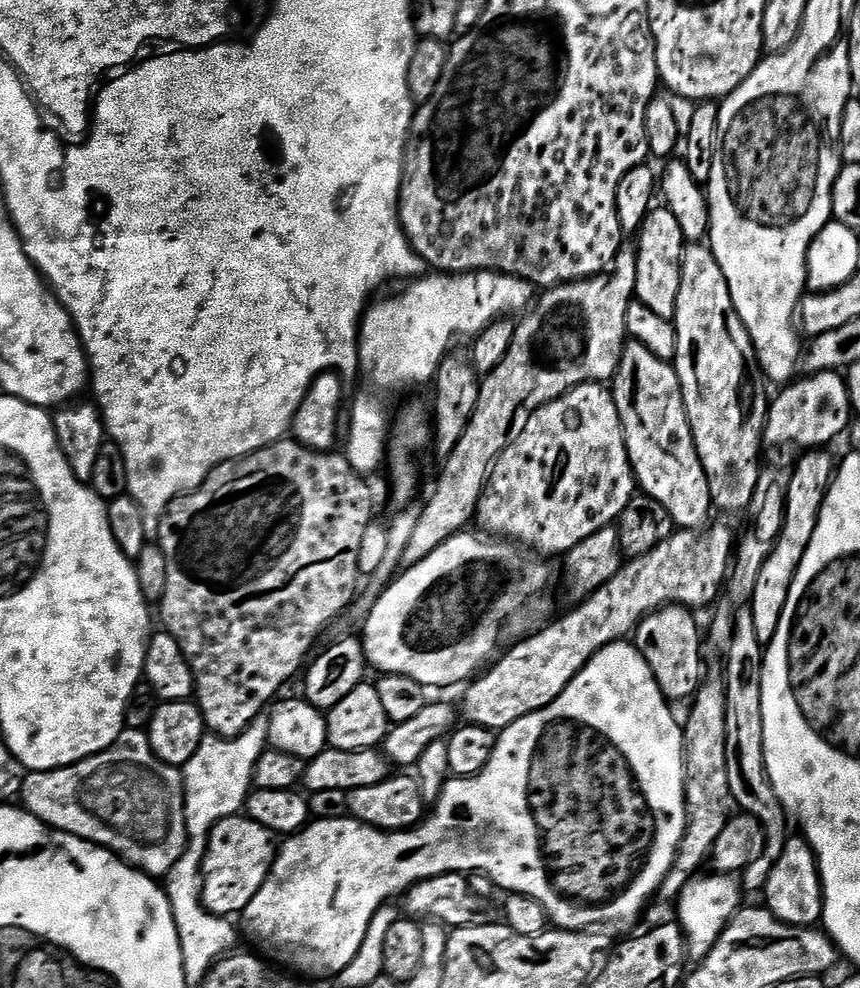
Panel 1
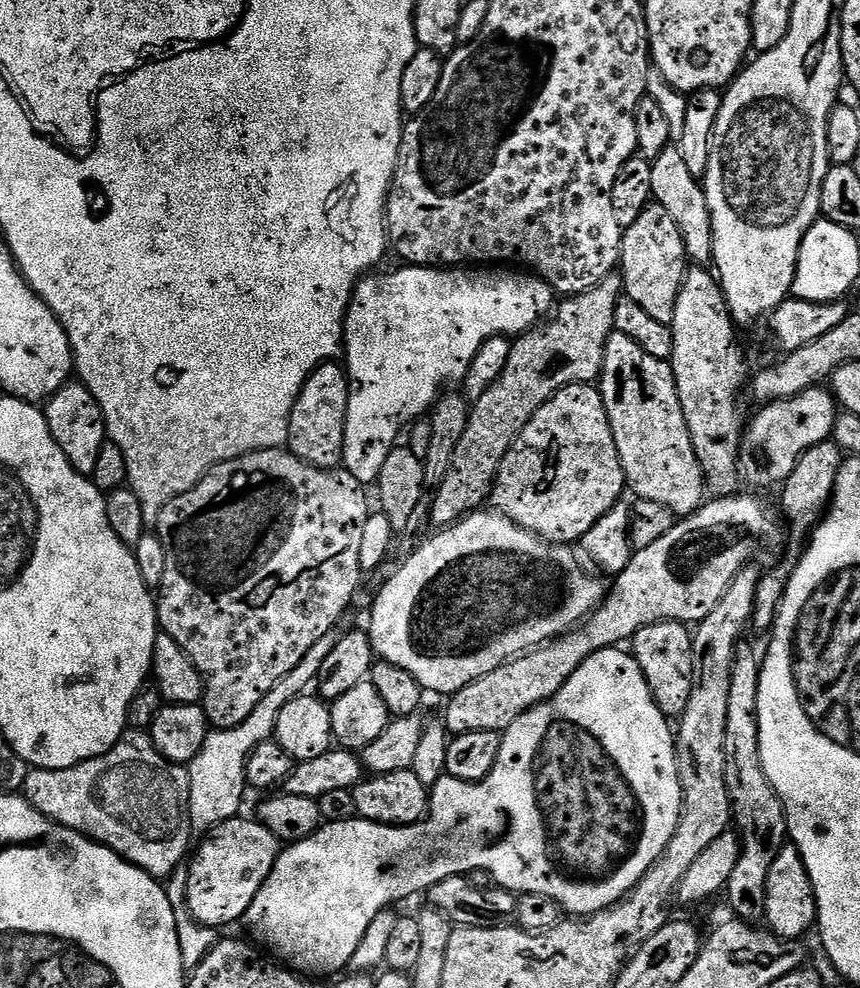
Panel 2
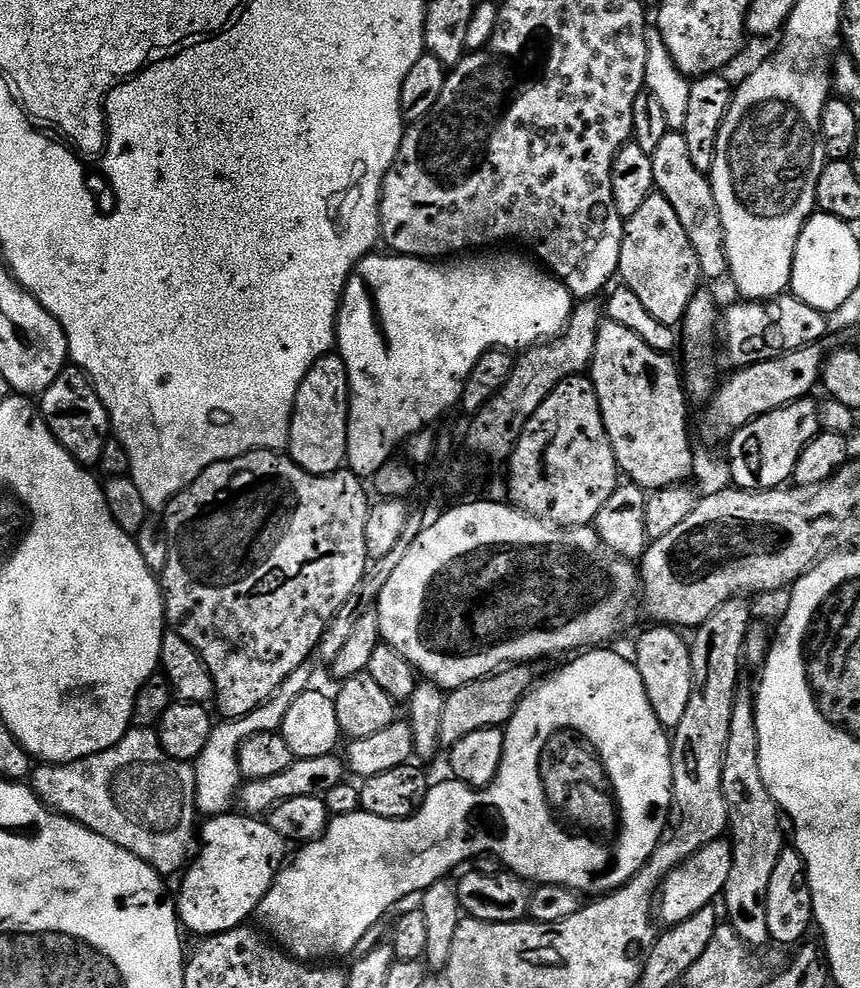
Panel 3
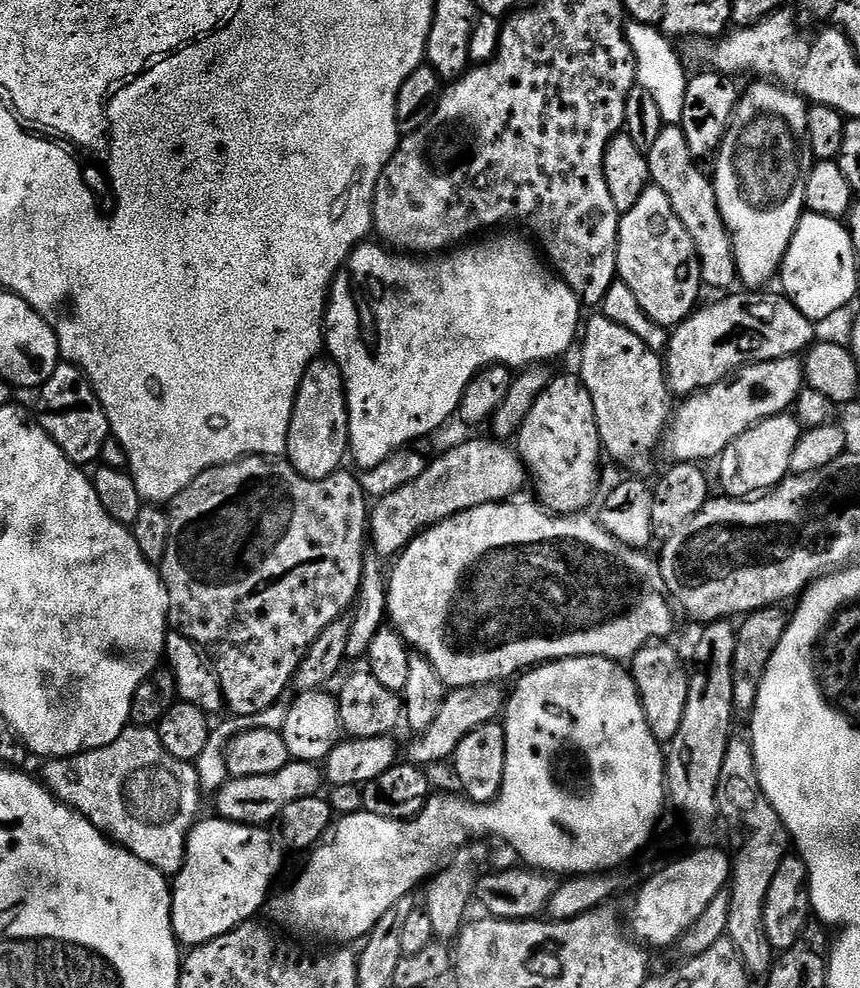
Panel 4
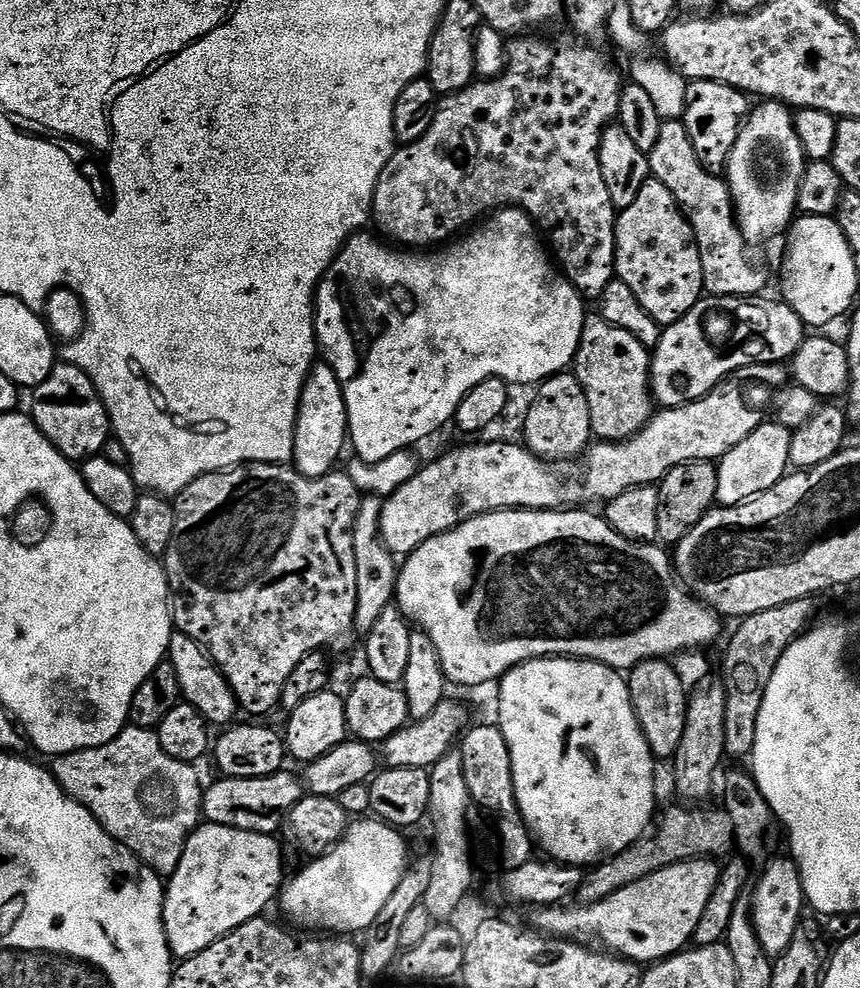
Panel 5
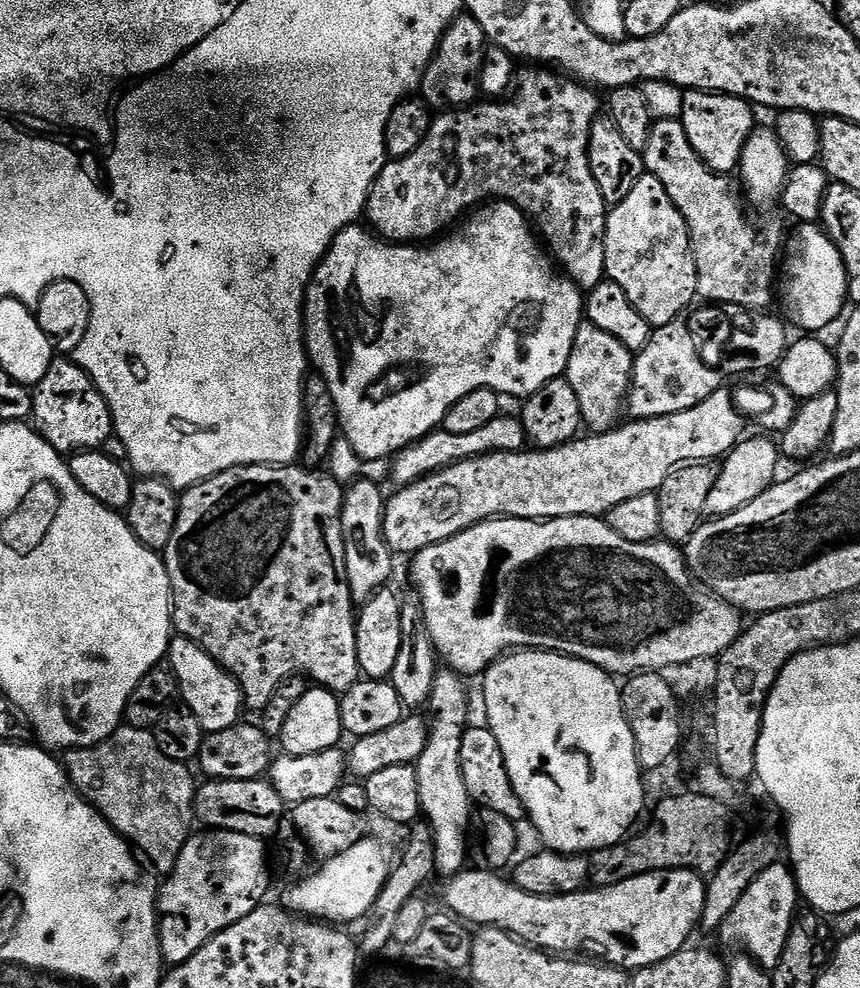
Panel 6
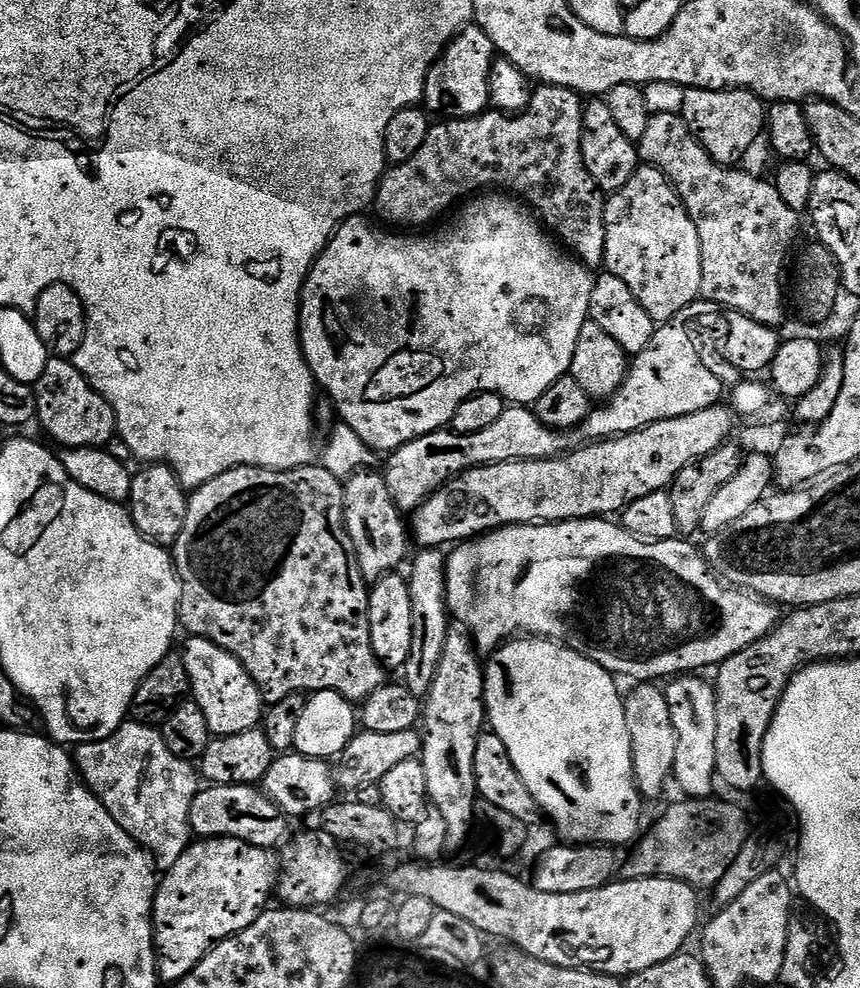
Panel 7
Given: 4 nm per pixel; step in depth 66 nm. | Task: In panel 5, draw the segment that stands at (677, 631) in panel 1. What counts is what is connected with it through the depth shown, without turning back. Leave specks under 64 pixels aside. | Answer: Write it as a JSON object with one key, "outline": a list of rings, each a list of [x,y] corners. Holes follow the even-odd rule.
{"outline":[[[664,658],[647,660],[631,669],[626,676],[634,714],[642,726],[642,734],[646,734],[652,755],[660,762],[671,761],[675,757],[678,742],[682,742],[682,734],[686,730],[689,693],[686,688],[684,692],[684,680],[672,664],[675,663]]]}

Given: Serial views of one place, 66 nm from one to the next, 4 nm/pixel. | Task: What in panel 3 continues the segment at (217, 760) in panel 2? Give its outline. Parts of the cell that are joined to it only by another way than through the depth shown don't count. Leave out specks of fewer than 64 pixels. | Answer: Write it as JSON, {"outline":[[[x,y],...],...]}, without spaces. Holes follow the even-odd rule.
{"outline":[[[311,663],[298,666],[278,690],[262,706],[258,706],[250,714],[246,714],[237,720],[221,719],[213,727],[210,734],[210,742],[202,750],[202,754],[194,761],[196,769],[196,810],[201,817],[211,818],[213,816],[223,816],[233,811],[238,800],[238,793],[242,787],[242,777],[238,770],[238,750],[246,738],[254,734],[263,732],[275,732],[280,729],[282,722],[286,718],[286,713],[290,710],[290,705],[294,703],[294,698],[298,694],[309,691],[312,684]]]}

